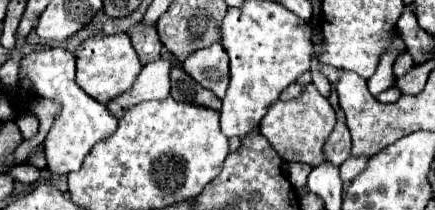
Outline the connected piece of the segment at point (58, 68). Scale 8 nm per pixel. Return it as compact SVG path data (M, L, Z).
M64 48L38 50L38 52L28 54L20 62L20 78L28 76L32 80L32 90L28 98L44 96L62 104L62 114L58 114L58 118L54 120L56 124L52 126L52 130L48 132L44 140L48 170L54 174L68 174L68 172L80 170L92 146L112 136L118 126L118 120L112 114L108 114L104 104L92 100L84 90L78 88L74 72L76 72L76 58Z

